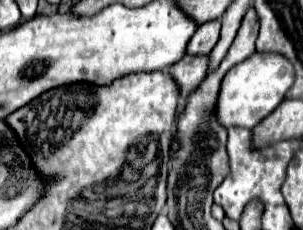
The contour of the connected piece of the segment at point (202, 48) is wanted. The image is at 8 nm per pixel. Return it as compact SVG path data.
M220 20L200 24L194 38L188 42L188 54L208 54L220 38L220 28L222 28Z

